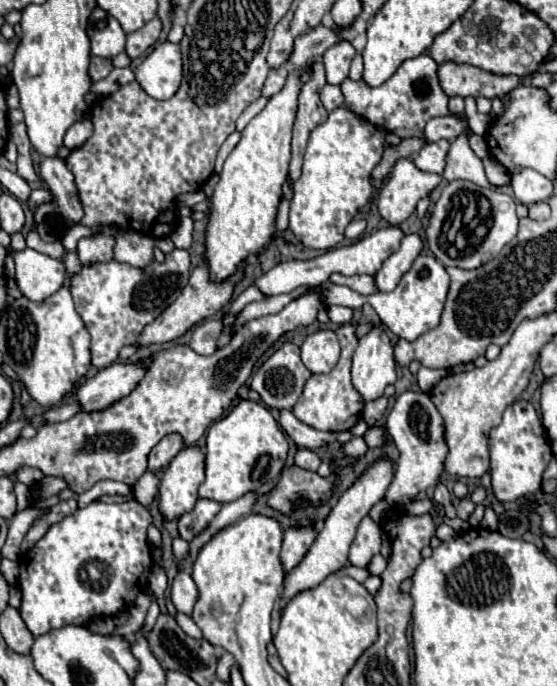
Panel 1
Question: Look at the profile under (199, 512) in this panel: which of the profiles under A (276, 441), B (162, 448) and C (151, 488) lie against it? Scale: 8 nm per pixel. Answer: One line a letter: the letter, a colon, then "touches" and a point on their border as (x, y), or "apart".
A: touches (211, 499)
B: apart
C: apart

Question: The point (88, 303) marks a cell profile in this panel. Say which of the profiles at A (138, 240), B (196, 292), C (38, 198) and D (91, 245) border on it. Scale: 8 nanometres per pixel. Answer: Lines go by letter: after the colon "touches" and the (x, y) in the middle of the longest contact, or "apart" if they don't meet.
A: touches (132, 265)
B: touches (165, 308)
C: apart
D: touches (99, 263)

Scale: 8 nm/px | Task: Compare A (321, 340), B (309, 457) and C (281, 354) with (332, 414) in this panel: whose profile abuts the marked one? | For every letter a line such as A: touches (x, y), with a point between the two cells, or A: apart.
A: touches (338, 357)
B: apart
C: touches (301, 391)

